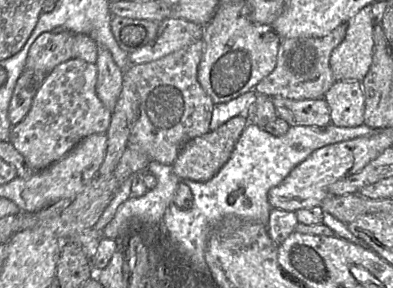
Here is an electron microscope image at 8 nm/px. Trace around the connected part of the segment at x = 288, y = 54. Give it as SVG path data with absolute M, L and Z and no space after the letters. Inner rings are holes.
M344 23L323 37L282 39L275 69L255 86L255 92L270 98L280 96L293 100L324 98L325 93L336 82L330 67L330 57L345 38L346 30L347 23Z

